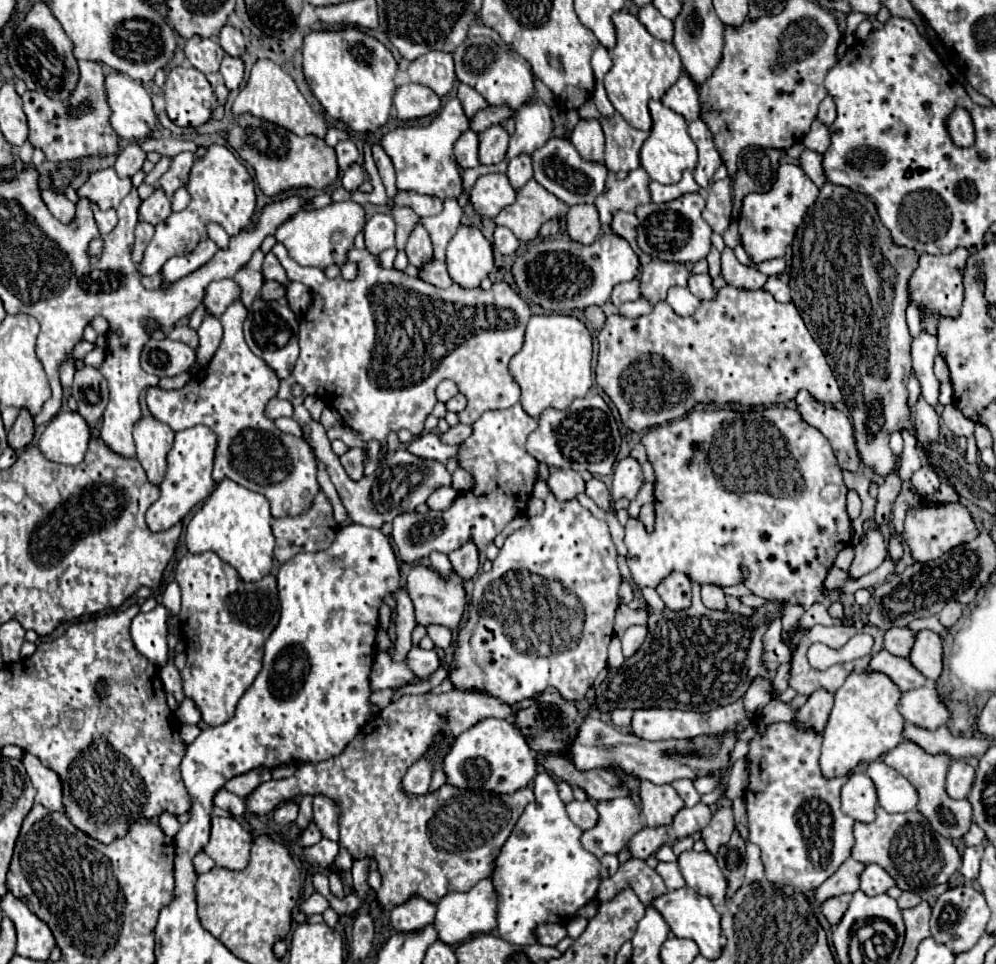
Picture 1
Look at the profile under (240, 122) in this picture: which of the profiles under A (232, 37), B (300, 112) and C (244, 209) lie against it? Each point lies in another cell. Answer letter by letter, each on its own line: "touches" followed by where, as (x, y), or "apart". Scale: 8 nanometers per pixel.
A: apart
B: touches (279, 125)
C: touches (236, 155)

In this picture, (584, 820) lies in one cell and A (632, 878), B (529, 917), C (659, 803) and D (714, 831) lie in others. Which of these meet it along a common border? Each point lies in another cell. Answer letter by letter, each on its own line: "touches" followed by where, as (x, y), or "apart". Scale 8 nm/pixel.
A: apart
B: touches (571, 819)
C: apart
D: apart

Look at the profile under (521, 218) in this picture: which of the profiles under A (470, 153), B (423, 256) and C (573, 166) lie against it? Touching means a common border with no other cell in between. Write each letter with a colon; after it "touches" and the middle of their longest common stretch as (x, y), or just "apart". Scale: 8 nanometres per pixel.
A: apart
B: apart
C: touches (550, 192)

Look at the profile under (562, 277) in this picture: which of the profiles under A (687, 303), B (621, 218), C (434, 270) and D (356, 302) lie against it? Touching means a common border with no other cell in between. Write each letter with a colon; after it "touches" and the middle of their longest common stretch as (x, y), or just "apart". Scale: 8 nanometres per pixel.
A: apart
B: touches (621, 236)
C: apart
D: touches (524, 297)

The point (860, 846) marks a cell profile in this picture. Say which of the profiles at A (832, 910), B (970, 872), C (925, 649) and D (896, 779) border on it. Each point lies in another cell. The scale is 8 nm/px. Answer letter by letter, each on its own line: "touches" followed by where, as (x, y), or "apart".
A: apart
B: touches (960, 859)
C: apart
D: touches (894, 812)

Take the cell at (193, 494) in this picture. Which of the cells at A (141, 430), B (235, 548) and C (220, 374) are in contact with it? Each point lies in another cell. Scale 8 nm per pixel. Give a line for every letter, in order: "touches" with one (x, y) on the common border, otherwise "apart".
A: touches (167, 459)
B: touches (211, 491)
C: touches (215, 449)

